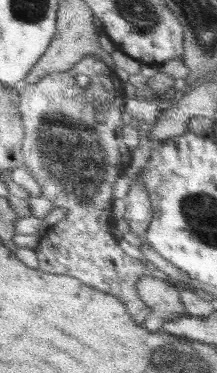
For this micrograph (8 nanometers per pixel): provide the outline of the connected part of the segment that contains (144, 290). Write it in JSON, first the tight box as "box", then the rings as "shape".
{"box":[136,276,187,320],"shape":[[[144,276],[136,282],[140,299],[153,311],[153,314],[165,320],[174,320],[187,315],[180,301],[180,284],[162,280],[155,276]]]}

